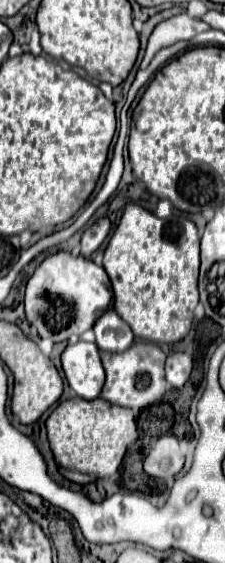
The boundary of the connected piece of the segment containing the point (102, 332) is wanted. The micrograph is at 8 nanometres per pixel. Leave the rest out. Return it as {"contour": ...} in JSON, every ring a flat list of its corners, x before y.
{"contour":[[109,309,109,313,103,313,95,321,93,331,97,337,99,349,113,351,113,353,125,351,135,339,129,325,125,325,125,321,121,321,121,317,117,317,117,313,113,309]]}

